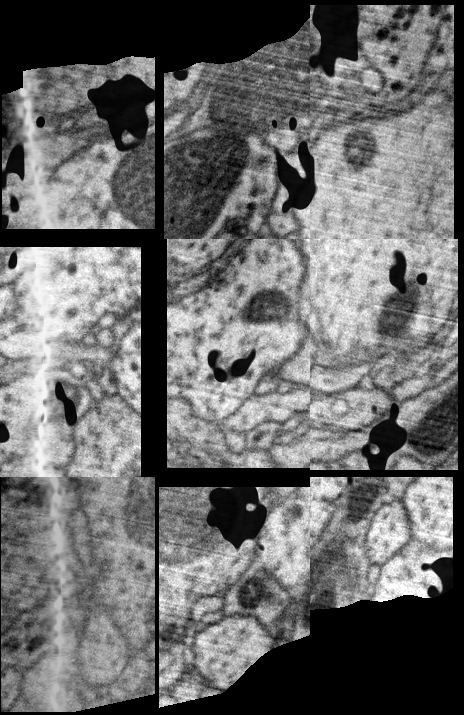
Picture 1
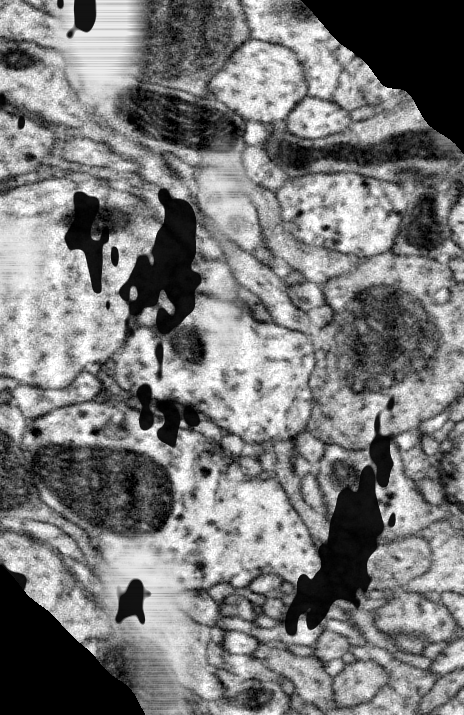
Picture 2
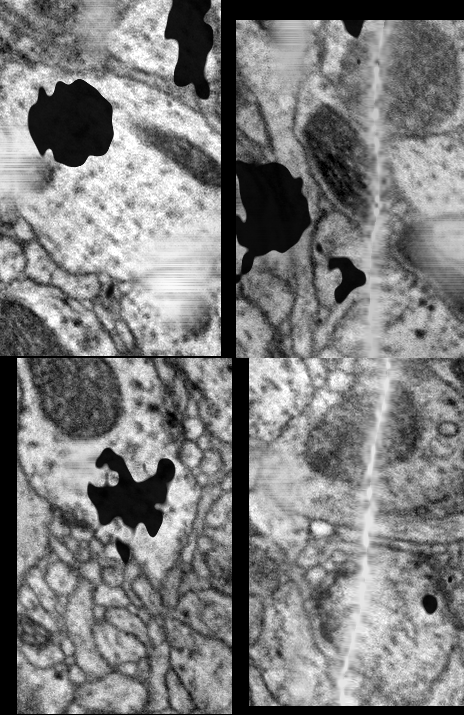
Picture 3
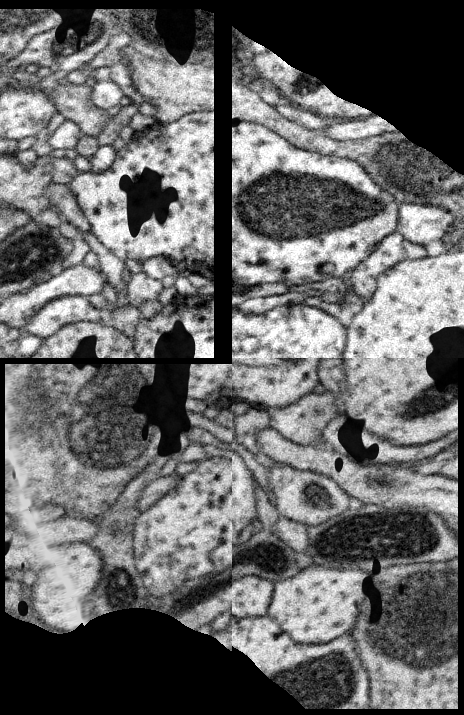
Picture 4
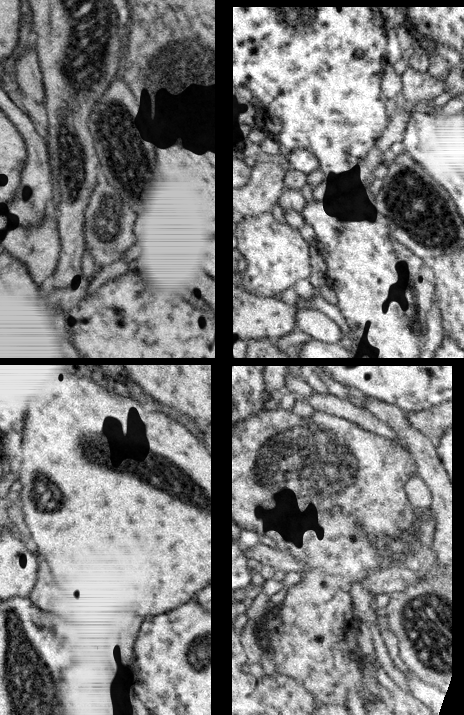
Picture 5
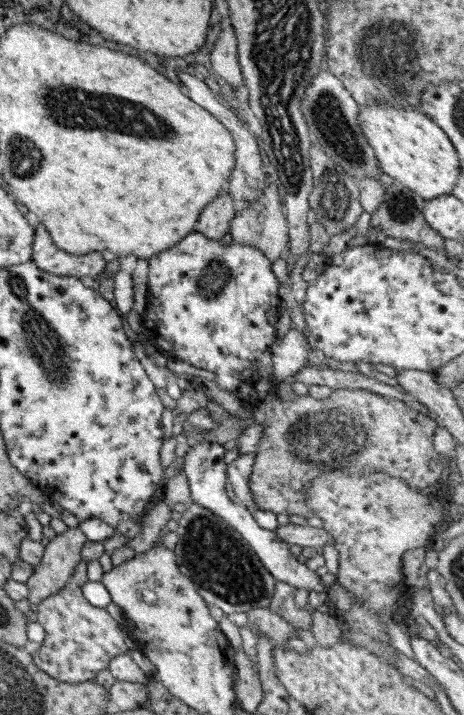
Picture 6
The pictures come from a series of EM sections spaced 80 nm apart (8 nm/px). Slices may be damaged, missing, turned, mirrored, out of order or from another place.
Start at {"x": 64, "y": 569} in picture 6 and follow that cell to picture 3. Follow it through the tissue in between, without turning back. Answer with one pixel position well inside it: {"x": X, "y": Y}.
{"x": 77, "y": 616}

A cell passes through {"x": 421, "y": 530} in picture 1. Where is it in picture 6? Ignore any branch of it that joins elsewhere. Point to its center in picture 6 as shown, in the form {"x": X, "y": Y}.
{"x": 412, "y": 149}

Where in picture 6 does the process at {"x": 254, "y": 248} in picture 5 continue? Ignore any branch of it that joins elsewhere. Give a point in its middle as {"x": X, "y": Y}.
{"x": 80, "y": 640}

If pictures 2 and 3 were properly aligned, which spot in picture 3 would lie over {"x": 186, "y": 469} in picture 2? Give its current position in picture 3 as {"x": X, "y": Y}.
{"x": 140, "y": 419}

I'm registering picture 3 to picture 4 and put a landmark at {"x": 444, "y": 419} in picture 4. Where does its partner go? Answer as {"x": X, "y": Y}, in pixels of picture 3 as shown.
{"x": 194, "y": 133}

